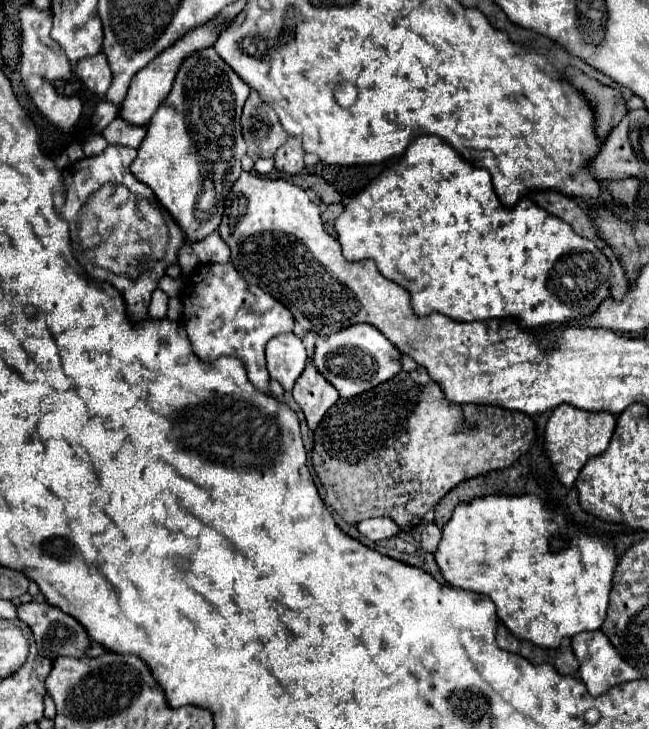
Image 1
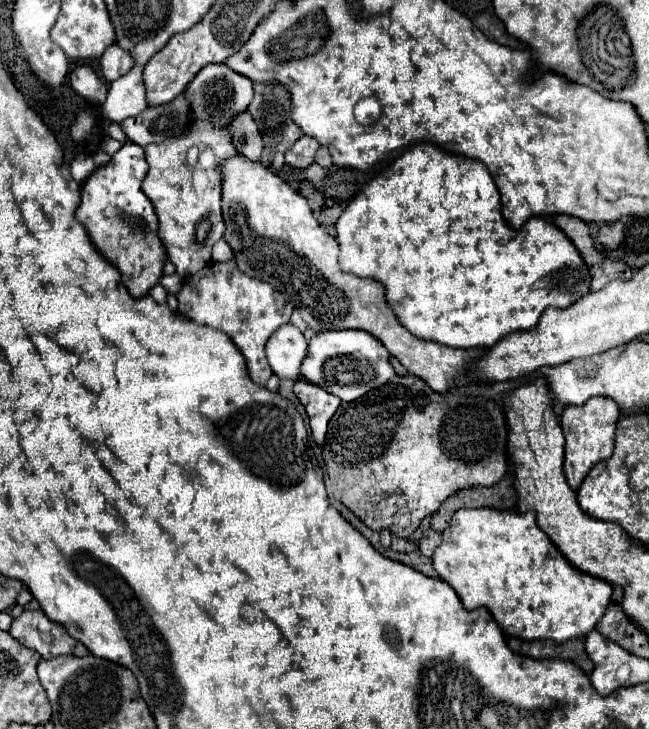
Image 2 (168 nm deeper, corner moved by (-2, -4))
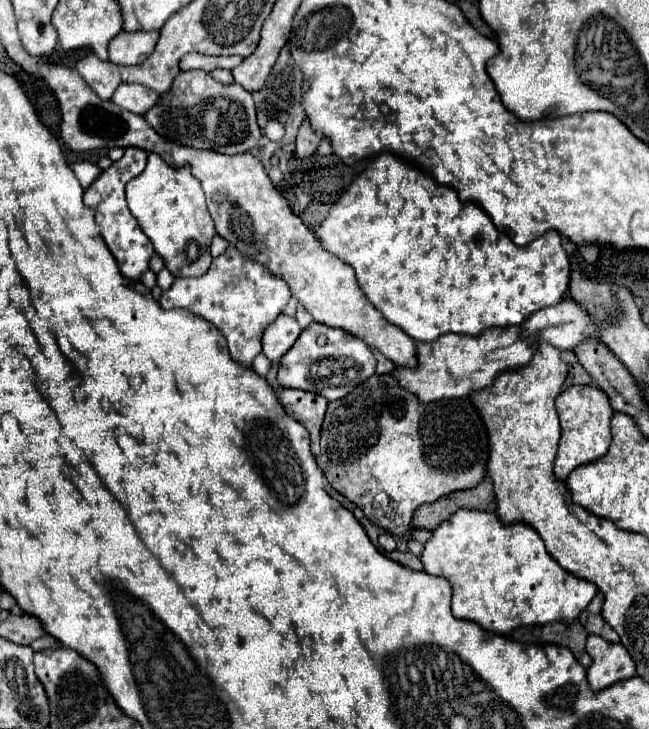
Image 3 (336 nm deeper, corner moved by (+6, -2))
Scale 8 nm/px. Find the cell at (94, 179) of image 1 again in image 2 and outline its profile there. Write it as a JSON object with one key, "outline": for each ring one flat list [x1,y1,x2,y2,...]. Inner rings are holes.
{"outline":[[127,142,123,148,113,154,111,164,95,170,89,180,81,186,81,206,77,208,77,220,89,230,91,240,99,250,117,264,123,274,123,284,133,298,145,296,163,276,163,264,167,260,167,252,157,238,157,218,153,216,153,204,141,192,141,182,147,174,149,166,143,154,143,148],[125,216,137,216,141,220,139,228,133,228]]}

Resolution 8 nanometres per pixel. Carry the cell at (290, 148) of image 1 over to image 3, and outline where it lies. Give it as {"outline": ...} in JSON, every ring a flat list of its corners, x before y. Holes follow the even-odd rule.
{"outline":[[305,120,301,124,301,128,299,128,297,138,295,138,295,152,293,152,293,156,295,158,309,158,309,156,313,156,315,150,317,150,317,146,319,146,319,142,321,142,321,136,315,134,311,130,309,122]]}

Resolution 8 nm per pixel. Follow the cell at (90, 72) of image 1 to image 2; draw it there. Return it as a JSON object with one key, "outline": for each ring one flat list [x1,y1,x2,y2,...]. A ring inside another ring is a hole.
{"outline":[[111,44,105,54,101,56,101,72,103,72,103,78,107,82,111,80,117,80,119,76,127,74,131,68,133,68,135,60,129,52,125,52,123,48,119,48,117,44]]}

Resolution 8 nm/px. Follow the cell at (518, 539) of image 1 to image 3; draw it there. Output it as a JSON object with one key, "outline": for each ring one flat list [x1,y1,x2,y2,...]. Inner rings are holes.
{"outline":[[465,508,453,512,433,532,431,540,427,542,421,554,421,562,425,572,433,576,443,576,451,582,453,616,473,620,481,628,497,634,509,634,519,626,533,626,533,624,549,624,549,622,571,624,597,594,597,586,593,582,569,574,547,554,541,536,529,524,525,522,503,524,495,512,479,512]]}

